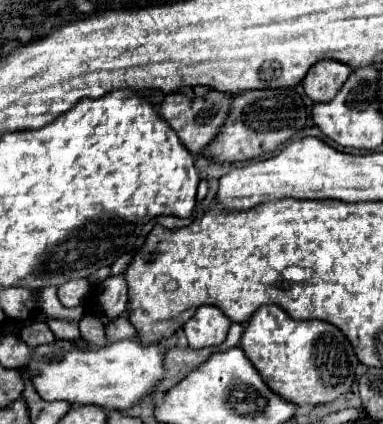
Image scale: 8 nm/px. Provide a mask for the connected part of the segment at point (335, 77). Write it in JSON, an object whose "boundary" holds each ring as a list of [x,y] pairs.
{"boundary":[[[324,59],[310,67],[302,85],[304,85],[306,95],[312,101],[316,101],[316,103],[332,101],[332,97],[336,97],[336,93],[342,89],[342,85],[350,73],[352,73],[350,65],[344,65],[344,63],[332,61],[332,59]]]}

